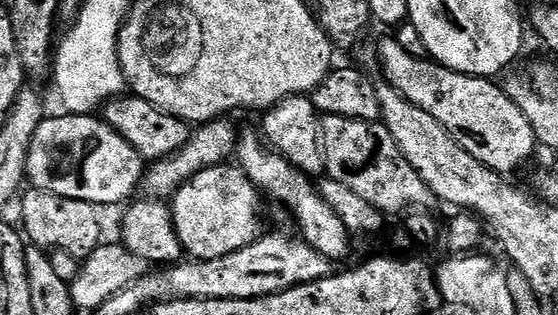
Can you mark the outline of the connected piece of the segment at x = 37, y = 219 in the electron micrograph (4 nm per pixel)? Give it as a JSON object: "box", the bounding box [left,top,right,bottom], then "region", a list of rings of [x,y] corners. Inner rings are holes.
{"box":[25,189,105,260],"region":[[[34,189],[33,195],[25,202],[25,230],[28,241],[34,246],[50,248],[73,255],[74,259],[84,260],[102,245],[105,226],[101,223],[102,211],[87,200],[71,200],[58,194],[46,194]]]}

